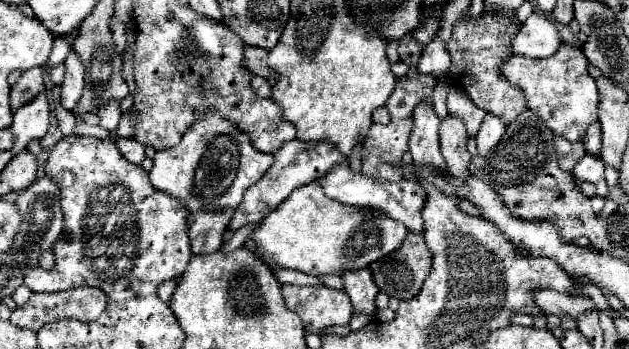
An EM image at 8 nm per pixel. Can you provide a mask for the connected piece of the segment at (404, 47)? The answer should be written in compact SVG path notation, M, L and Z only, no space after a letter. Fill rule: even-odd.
M407 33L403 37L403 41L399 43L399 57L403 63L409 65L409 73L405 77L397 79L397 85L395 85L395 89L393 89L387 105L385 105L391 113L391 121L389 121L389 125L383 125L383 127L371 127L367 141L363 145L363 151L361 151L363 169L361 169L361 173L369 175L377 181L401 181L403 179L403 173L399 167L401 167L401 157L409 149L407 141L409 141L409 135L413 131L413 109L421 101L431 103L437 79L433 75L421 75L417 71L417 61L419 61L421 53L423 53L423 47L417 45L417 41L413 41L413 33Z

